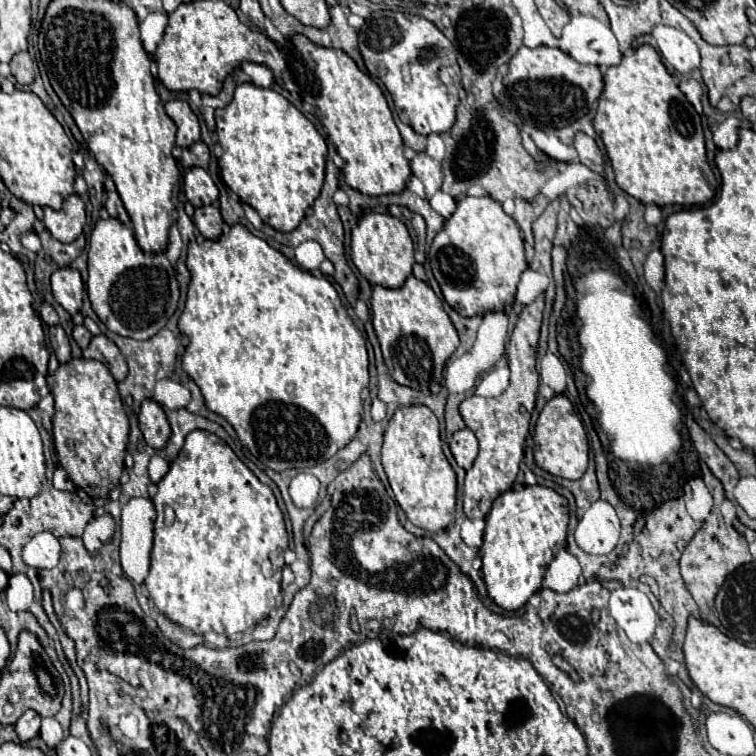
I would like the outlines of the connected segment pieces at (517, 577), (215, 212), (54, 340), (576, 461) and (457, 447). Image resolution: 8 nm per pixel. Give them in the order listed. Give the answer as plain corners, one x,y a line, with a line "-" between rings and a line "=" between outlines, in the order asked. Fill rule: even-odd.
526,486
498,496
486,516
482,552
482,578
488,596
504,610
522,608
542,588
544,572
558,550
566,548
568,502
546,486
=
216,206
198,208
194,214
194,224
206,240
216,240
224,230
224,220
222,220
220,210
=
62,326
50,328
50,344
54,348
54,354
60,364
66,364
70,360
70,342
62,330
=
554,396
540,412
534,430
534,460
542,470
566,480
580,480
582,474
586,472
588,468
586,432
566,396
=
470,428
458,430
454,432
454,436
450,438
450,450
458,462
458,466
462,466
464,470
470,470
470,466
474,464
476,456
478,456
478,440
474,436
474,432

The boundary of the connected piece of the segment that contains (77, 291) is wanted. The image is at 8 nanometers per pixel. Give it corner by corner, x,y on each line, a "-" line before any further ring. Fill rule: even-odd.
72,268
56,270
52,274
52,294
68,314
78,314
84,298
84,282
80,274

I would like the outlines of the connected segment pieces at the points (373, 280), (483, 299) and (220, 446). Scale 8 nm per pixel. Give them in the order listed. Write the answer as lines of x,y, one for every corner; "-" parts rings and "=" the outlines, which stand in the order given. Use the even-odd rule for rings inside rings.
380,212
364,214
358,226
352,230
350,248
352,262
370,284
384,288
400,288
406,282
406,278
412,274
414,266
412,238
406,226
390,214
380,214
=
466,196
466,198
458,200
458,202
456,202
456,212
446,220
444,228
436,234
436,238
434,238
432,246
430,246
430,254
428,254
428,258
430,258
430,266
432,266
432,272
434,272
434,278
436,278
438,286
440,286
440,290
442,290
444,300
446,300
446,302
448,302
458,314
462,314
462,316
466,316
466,318
470,318
470,316
484,316
486,312
504,310
504,306
506,306
510,300
514,300
514,294
516,294
516,286
518,286
518,282
520,282
520,276
522,276
522,272
528,268
528,264
526,264
526,252
524,252
524,240
522,240
520,226
514,222
514,218
510,218
510,216
502,210
502,204
496,202
496,200
492,200
490,196
482,196
482,198
=
194,430
186,436
186,444
180,450
180,454
176,456
176,460
170,464
168,474
158,482
158,492
152,498
154,508
156,508
156,522
154,522
154,546
152,546
152,554
150,554
150,572
144,580
144,586
148,588
150,600
154,602
154,606
168,616
174,624
184,626
186,630
192,630
194,634
206,634
206,632
216,632
216,634
226,634
228,638
234,634
242,634
252,630
260,620
268,618
270,612
276,606
276,596
282,592
281,578
282,569
286,565
284,561
284,551
288,548
288,534
286,534
286,526
284,526
284,516
276,504
276,498
272,494
272,490
262,484
242,462
240,458
232,452
232,448
218,438
212,432
206,430
-
271,560
280,560
280,566
272,564

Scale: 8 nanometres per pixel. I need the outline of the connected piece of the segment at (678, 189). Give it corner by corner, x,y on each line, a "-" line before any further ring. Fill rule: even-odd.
644,44
624,54
618,66
604,74
604,92
594,116
616,184
642,204
702,206
716,196
716,178
706,162
700,116
678,90
660,62
660,54

